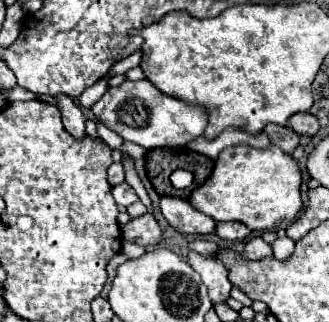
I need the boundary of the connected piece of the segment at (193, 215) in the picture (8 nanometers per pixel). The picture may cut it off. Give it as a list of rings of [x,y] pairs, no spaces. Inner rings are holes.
[[[162,196],[160,210],[162,210],[164,218],[168,220],[168,224],[182,234],[210,234],[210,232],[214,232],[216,222],[210,216],[196,210],[192,206],[192,202],[188,202],[188,200],[174,198],[174,196]]]

